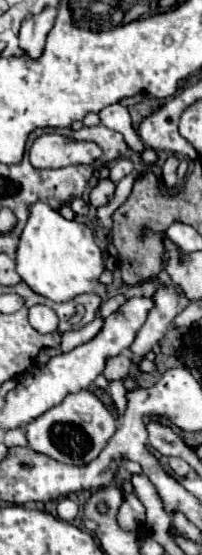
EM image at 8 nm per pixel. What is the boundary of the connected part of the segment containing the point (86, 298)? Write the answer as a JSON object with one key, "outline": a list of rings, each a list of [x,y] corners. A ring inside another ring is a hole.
{"outline":[[[84,293],[84,295],[78,295],[78,303],[84,303],[84,307],[86,307],[86,315],[82,319],[82,325],[86,325],[96,319],[96,313],[100,309],[102,299],[98,293]]]}

